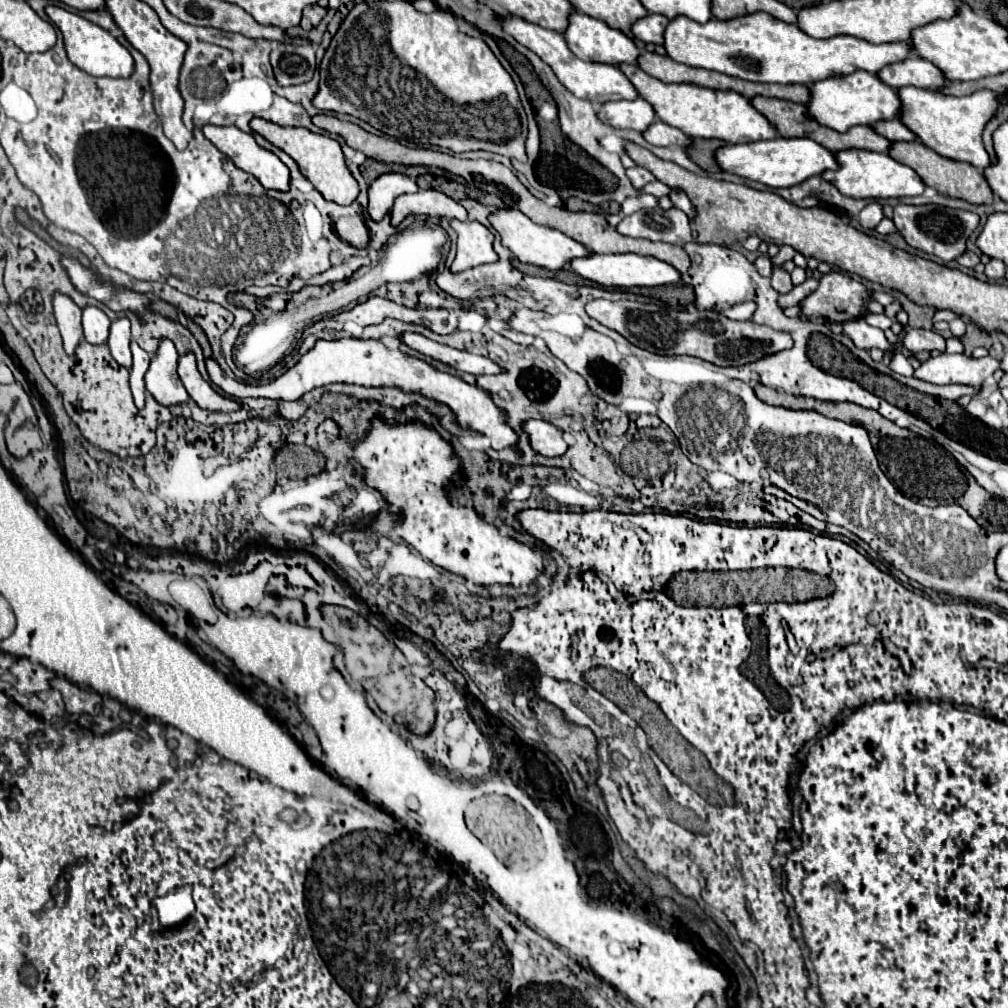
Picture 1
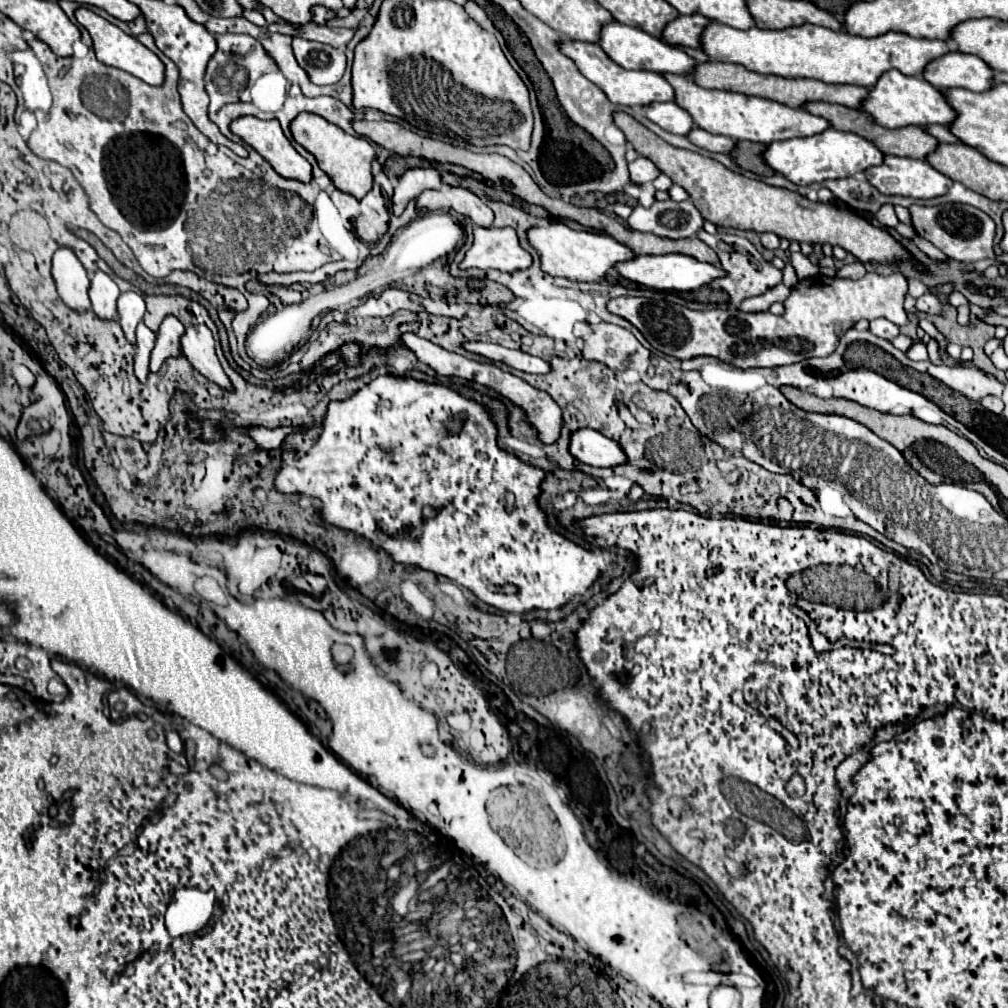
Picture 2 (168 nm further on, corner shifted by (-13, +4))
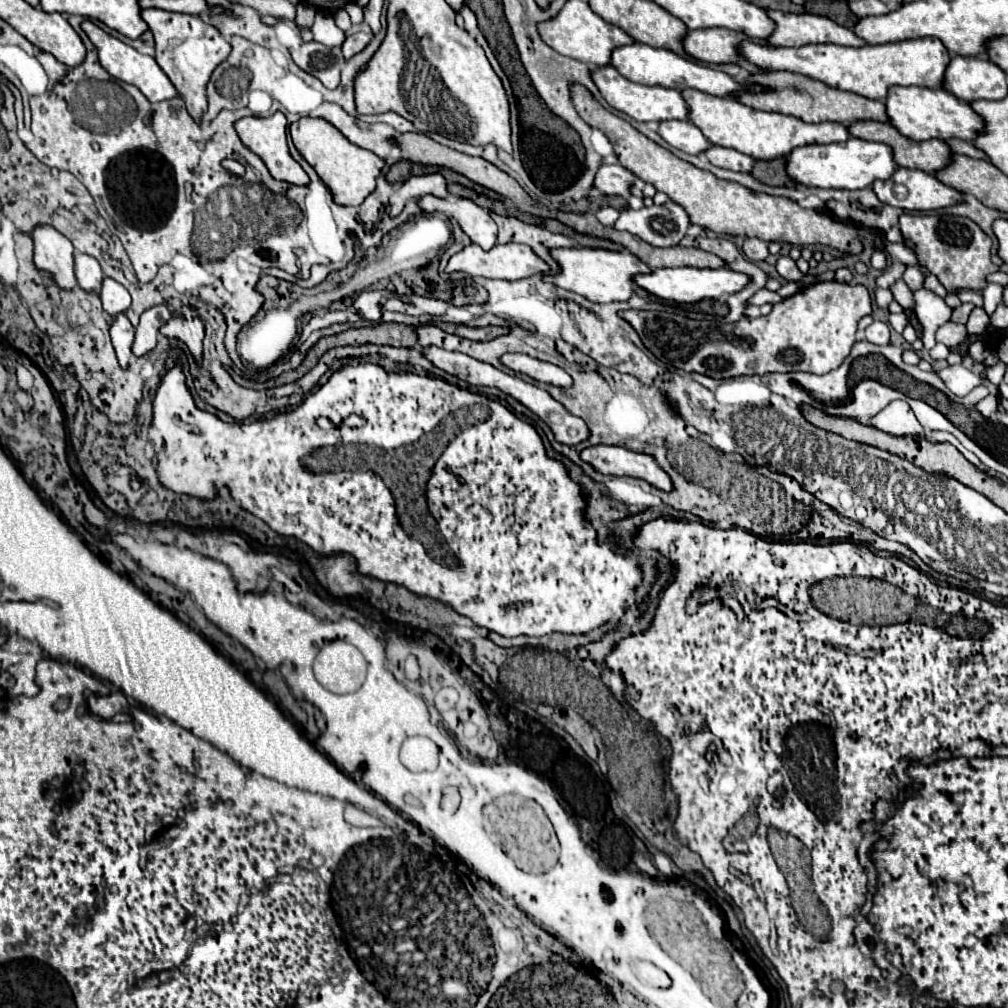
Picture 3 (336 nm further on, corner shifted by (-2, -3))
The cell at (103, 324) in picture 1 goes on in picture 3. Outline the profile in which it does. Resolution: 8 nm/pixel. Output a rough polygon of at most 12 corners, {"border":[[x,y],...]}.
{"border":[[74,253],[74,273],[86,291],[100,291],[104,273],[86,253]]}

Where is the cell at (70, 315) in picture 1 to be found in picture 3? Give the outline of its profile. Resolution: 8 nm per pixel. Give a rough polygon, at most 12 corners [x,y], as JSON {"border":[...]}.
{"border":[[50,225],[32,229],[34,263],[76,287],[74,247]]}

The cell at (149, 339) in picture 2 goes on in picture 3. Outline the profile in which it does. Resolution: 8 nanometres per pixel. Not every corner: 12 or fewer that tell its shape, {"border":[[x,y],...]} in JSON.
{"border":[[124,313],[110,317],[120,367],[132,359],[134,327]]}

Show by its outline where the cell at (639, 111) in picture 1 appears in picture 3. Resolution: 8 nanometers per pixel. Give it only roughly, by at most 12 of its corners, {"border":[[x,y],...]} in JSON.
{"border":[[662,121],[658,133],[688,155],[702,155],[710,139],[692,121]]}

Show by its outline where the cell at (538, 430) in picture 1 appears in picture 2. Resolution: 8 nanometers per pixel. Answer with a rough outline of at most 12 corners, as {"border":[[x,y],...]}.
{"border":[[579,428],[569,454],[589,466],[617,466],[625,454],[615,440]]}

